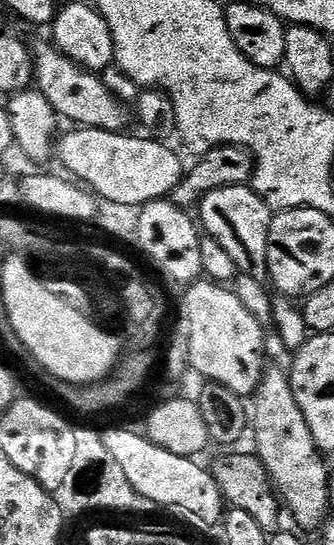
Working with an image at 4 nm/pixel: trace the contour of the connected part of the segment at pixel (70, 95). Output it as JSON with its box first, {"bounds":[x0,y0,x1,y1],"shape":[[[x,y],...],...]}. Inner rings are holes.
{"bounds":[33,42,127,132],"shape":[[[47,42],[33,52],[35,61],[34,83],[38,92],[48,100],[49,106],[65,121],[72,120],[72,125],[84,128],[100,128],[106,132],[123,132],[127,124],[127,108],[107,89],[102,75],[86,71],[64,52],[59,51],[54,43]]]}

